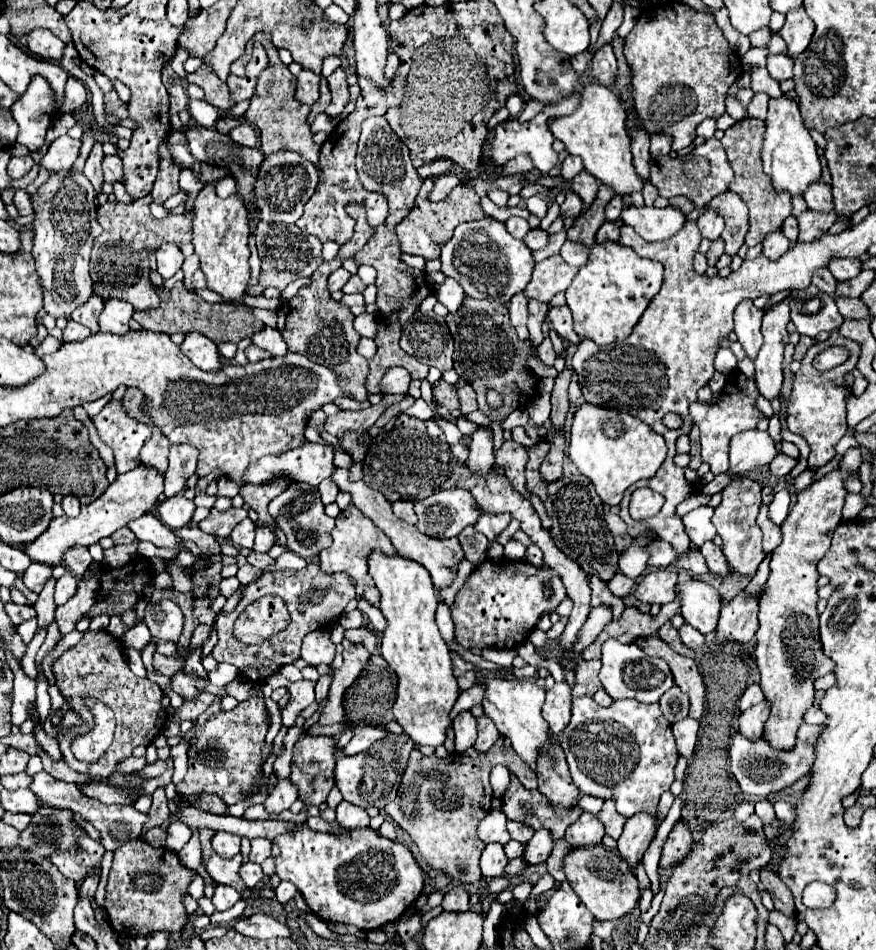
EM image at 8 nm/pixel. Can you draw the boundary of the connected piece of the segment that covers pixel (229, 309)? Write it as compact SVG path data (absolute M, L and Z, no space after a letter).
M182 282L174 284L168 298L166 298L166 292L164 292L162 286L154 286L154 288L158 290L160 306L152 308L152 310L134 312L134 320L140 322L140 326L144 330L158 330L158 332L166 332L166 334L200 332L200 334L208 336L212 342L216 342L216 344L220 344L220 342L238 344L240 340L250 338L256 332L254 326L264 326L260 320L254 318L252 308L248 308L246 304L208 304L196 292L190 294L188 290L184 290Z

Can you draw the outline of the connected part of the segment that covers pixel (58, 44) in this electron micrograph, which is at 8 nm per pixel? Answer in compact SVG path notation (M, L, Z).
M34 28L34 32L28 34L26 46L34 56L42 60L54 60L54 62L62 58L62 50L64 50L62 40L58 40L50 30L44 28Z

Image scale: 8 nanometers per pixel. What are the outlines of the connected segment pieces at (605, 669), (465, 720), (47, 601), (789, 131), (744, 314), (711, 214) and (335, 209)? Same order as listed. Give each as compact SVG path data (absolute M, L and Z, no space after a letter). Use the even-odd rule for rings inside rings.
M608 638L602 646L602 670L600 670L600 682L602 688L612 696L614 700L638 700L644 704L652 704L666 692L666 688L674 686L672 672L668 664L662 658L652 658L646 652L642 652L636 644L620 644L614 638Z
M462 712L462 716L458 716L454 722L452 722L452 728L454 728L454 752L464 752L466 748L474 746L474 740L476 740L476 718L470 714L470 712Z
M52 576L44 584L44 590L38 594L38 600L34 602L34 610L38 612L38 630L54 622L56 602L54 602L54 578Z
M786 96L770 98L764 126L766 126L764 142L760 148L764 172L772 178L774 188L788 190L790 194L802 196L806 186L810 186L814 180L818 180L822 168L820 168L818 154L816 154L816 142L810 138L810 134L804 126L798 102L792 98L786 98Z
M752 300L742 302L734 312L734 332L746 352L746 358L750 358L750 360L756 360L758 350L762 346L762 332L760 332L762 316L764 316L764 312L758 310L752 304Z
M706 208L696 222L698 222L700 234L702 234L704 238L708 238L708 240L718 240L718 238L720 238L722 228L724 228L724 220L722 220L722 216L720 216L716 210Z
M346 116L330 134L330 138L322 144L320 148L320 158L318 158L318 166L320 166L320 184L314 196L306 202L304 206L304 214L296 220L296 226L306 232L316 236L320 242L336 242L336 244L346 244L351 239L354 232L355 221L346 213L346 204L350 204L350 200L354 200L356 204L364 204L366 206L366 214L368 214L368 224L370 226L380 226L384 224L388 216L388 202L383 194L376 192L368 192L364 190L364 186L358 180L356 168L354 168L354 156L356 156L356 146L358 146L358 138L360 138L360 124L362 118L360 116Z

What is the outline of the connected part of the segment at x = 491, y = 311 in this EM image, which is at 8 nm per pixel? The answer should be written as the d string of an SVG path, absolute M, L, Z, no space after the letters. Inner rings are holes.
M464 298L458 312L446 316L446 324L454 338L454 370L464 378L478 394L480 410L492 422L504 422L510 412L520 406L528 406L538 390L538 376L526 366L526 360L536 354L530 342L522 342L516 336L514 326L508 320L508 306L488 300ZM488 392L498 392L504 400L502 408L492 408L486 402Z

